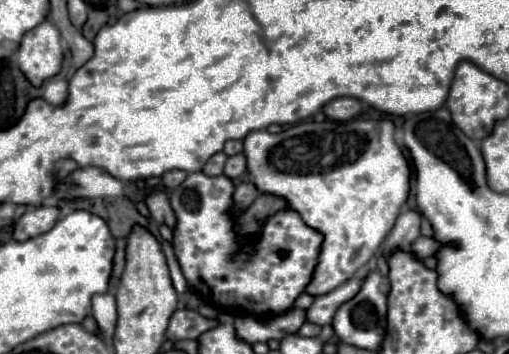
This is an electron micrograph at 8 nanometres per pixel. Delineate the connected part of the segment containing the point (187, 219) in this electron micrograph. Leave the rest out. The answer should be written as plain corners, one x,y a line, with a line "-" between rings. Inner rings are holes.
193,172
185,178
183,184
171,190
171,206
177,218
177,226
173,228
173,248
181,272
187,280
187,286
201,294
203,302
213,308
223,308
223,312
231,316
255,316
263,322
271,320
271,316
285,314
293,308
297,296
305,292
313,278
313,266
317,266
317,254
321,252
321,232
305,226
301,216
295,210
283,208
269,216
257,238
239,236
237,232
237,216
233,210
233,190
235,184
231,178
221,176
205,176
203,172

